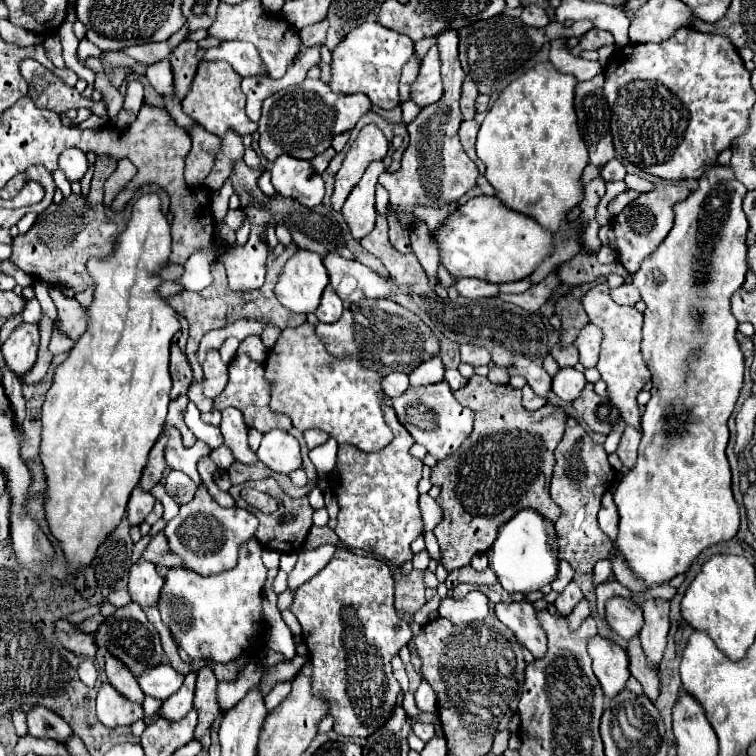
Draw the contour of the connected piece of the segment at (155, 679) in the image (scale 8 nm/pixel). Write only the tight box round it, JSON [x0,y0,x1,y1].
[138,664,184,700]

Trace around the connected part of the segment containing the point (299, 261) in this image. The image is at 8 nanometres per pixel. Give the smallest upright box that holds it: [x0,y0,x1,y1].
[276,250,328,314]

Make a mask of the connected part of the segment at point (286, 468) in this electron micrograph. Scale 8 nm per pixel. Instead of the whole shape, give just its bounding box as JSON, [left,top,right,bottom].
[256,430,302,474]

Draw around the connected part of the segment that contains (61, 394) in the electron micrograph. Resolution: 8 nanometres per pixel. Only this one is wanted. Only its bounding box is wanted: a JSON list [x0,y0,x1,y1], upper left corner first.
[40,194,180,574]

